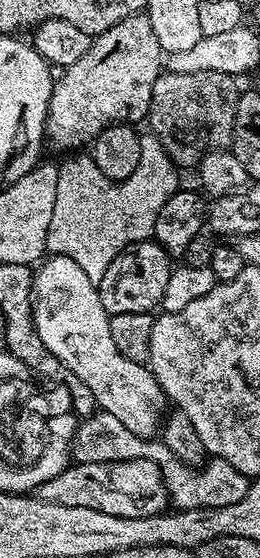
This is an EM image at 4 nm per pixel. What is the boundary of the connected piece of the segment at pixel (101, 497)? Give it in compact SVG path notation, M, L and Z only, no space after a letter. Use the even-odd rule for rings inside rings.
M119 459L109 463L73 462L58 477L50 477L38 488L39 498L58 505L78 505L78 509L98 509L98 513L110 513L110 517L150 517L159 515L169 506L168 491L158 465L149 459Z

